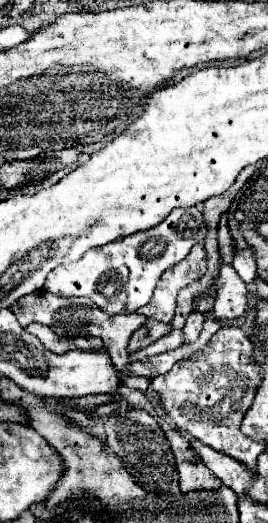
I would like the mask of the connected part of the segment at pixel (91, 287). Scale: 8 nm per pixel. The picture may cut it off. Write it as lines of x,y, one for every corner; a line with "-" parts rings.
201,207
173,209
165,221
153,229
139,231
121,241
89,249
77,263
59,265
47,276
43,291
59,297
89,297
107,315
135,313
147,305
163,271
183,261
195,243
203,243
207,235
207,223

